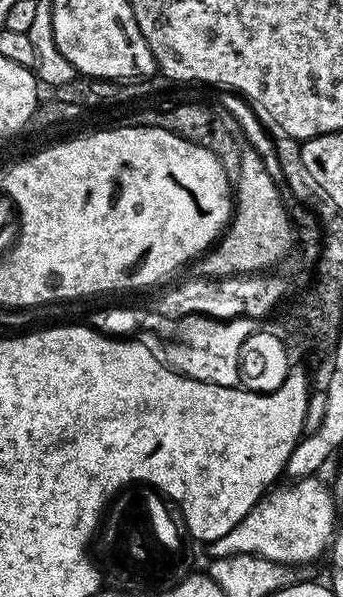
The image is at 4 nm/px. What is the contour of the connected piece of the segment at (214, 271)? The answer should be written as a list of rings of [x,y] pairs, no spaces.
[[[252,147],[245,148],[239,157],[239,178],[233,181],[233,208],[231,220],[227,222],[218,241],[207,252],[196,257],[193,273],[197,277],[246,277],[249,273],[261,273],[276,268],[288,256],[291,244],[296,244],[297,233],[291,230],[293,218],[288,206],[283,206],[283,197],[279,194],[280,182],[275,180],[263,157]]]

